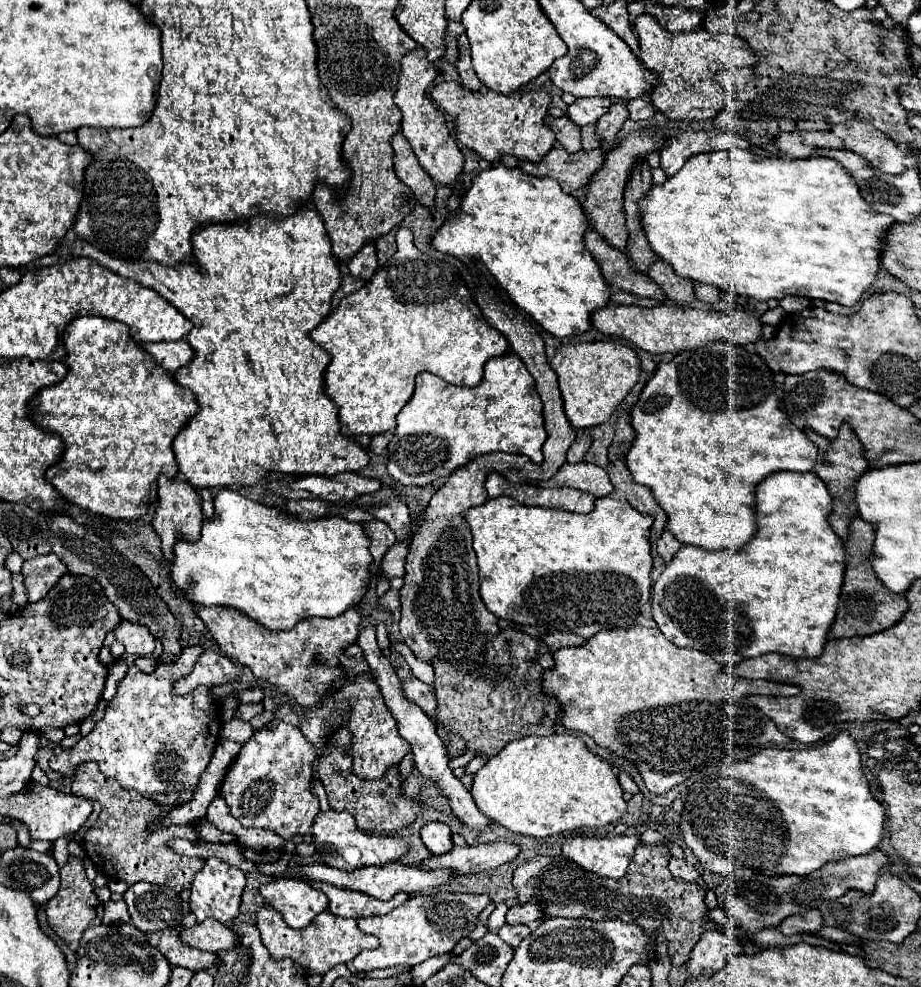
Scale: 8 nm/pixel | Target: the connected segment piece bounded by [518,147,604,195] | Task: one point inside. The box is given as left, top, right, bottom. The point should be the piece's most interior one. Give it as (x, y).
(572, 170)

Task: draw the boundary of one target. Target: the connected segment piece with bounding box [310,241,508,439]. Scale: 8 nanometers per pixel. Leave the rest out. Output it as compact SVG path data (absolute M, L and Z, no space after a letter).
M400 241L398 243L398 251L374 273L374 277L362 287L358 289L356 293L350 293L348 297L344 297L338 305L338 309L328 315L312 333L312 341L318 343L324 351L330 353L330 363L324 371L324 393L338 405L338 417L340 417L340 431L346 435L346 437L352 437L352 439L360 439L360 437L374 437L374 435L380 435L380 433L386 433L386 431L394 431L396 429L396 415L398 411L402 409L402 405L412 397L414 393L414 377L422 371L430 371L438 377L442 377L444 381L452 383L452 385L466 385L466 387L476 387L480 381L482 381L482 375L484 375L484 363L492 357L498 357L498 355L504 355L508 351L508 341L494 329L488 325L488 321L484 319L480 307L476 305L468 285L466 285L466 267L458 261L458 259L450 259L446 255L428 255L428 253L422 253L416 249L416 245L410 241L410 243L404 243Z

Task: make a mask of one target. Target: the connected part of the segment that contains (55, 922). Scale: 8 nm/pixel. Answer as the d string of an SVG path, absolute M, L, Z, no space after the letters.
M70 855L66 865L60 869L60 877L62 877L62 889L48 901L46 905L46 915L48 915L48 923L52 925L52 929L68 943L68 947L72 951L78 949L82 933L92 927L92 925L100 925L102 923L102 913L104 913L104 905L102 901L96 897L92 883L86 877L86 867L84 867L84 857L76 857Z

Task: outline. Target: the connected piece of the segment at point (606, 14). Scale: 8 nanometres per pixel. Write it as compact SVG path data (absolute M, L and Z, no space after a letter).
M612 1L608 5L596 7L592 11L592 15L602 19L632 49L632 53L638 55L638 39L636 39L632 27L630 27L628 11L626 11L626 3L624 1Z

